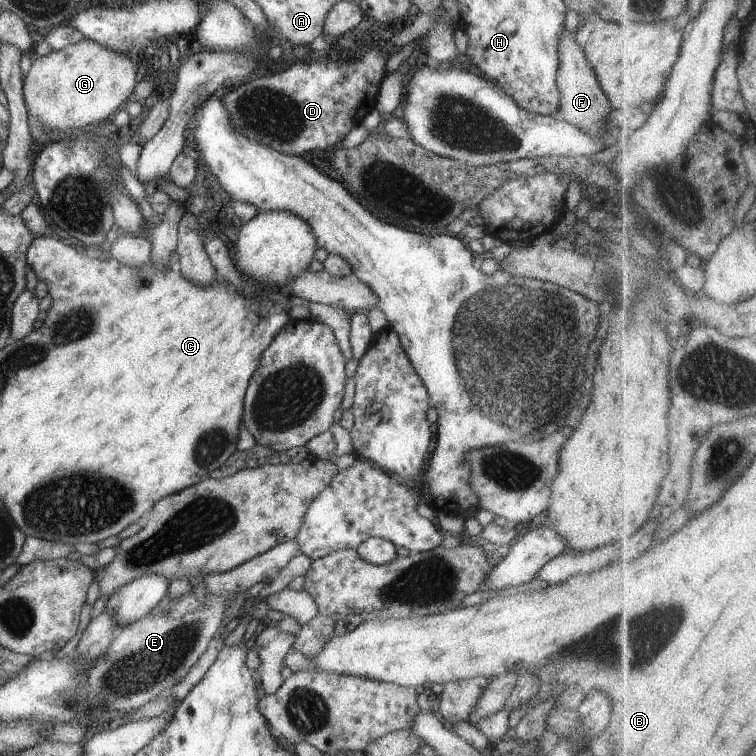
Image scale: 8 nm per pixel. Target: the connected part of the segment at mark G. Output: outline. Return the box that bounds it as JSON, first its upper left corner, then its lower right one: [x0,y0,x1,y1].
[23,39,138,131]

